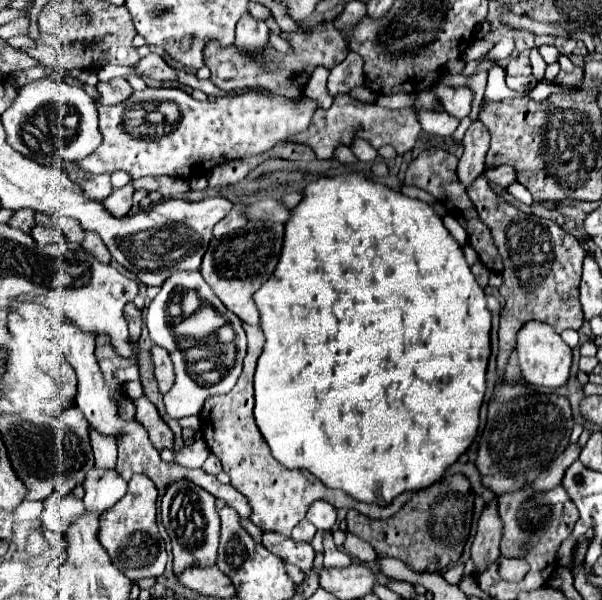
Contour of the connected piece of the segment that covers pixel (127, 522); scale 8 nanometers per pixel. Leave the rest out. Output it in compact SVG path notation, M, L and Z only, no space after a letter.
M133 476L127 486L127 494L109 510L101 514L101 528L99 528L99 542L107 548L107 554L111 556L113 564L129 578L129 580L141 580L141 578L157 578L165 570L167 554L165 544L159 536L159 528L155 522L155 508L157 502L157 488L151 484L147 476Z

